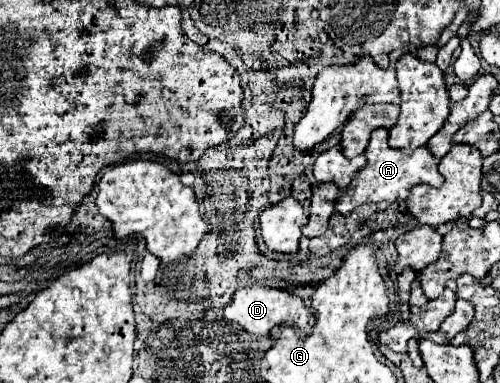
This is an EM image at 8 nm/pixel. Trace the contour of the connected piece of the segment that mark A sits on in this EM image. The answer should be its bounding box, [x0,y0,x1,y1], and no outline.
[335,128,443,214]

